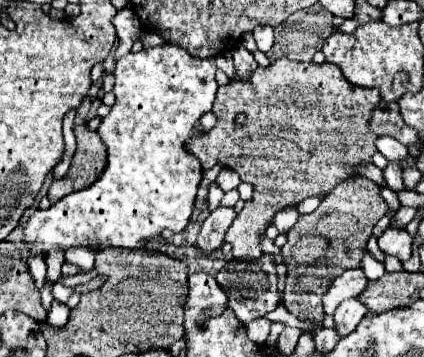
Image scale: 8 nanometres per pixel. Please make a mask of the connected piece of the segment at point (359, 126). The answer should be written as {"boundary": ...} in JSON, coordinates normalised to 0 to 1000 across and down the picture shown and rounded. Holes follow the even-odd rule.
{"boundary":[[[651,165],[627,193],[608,188],[594,210],[585,210],[585,221],[547,216],[538,238],[514,244],[500,305],[514,333],[509,350],[500,356],[500,367],[443,389],[439,417],[472,451],[476,473],[500,473],[505,462],[538,468],[566,490],[566,507],[599,524],[594,557],[575,569],[575,585],[557,602],[533,653],[533,681],[547,686],[552,725],[618,720],[613,664],[656,591],[689,585],[736,546],[774,546],[797,513],[840,496],[844,485],[835,473],[849,457],[877,457],[877,434],[887,429],[882,395],[892,389],[892,378],[873,367],[868,345],[892,289],[892,249],[858,249],[821,232],[802,193],[774,174],[745,182]],[[566,317],[580,322],[580,339],[571,350],[557,345],[557,328]]]}

